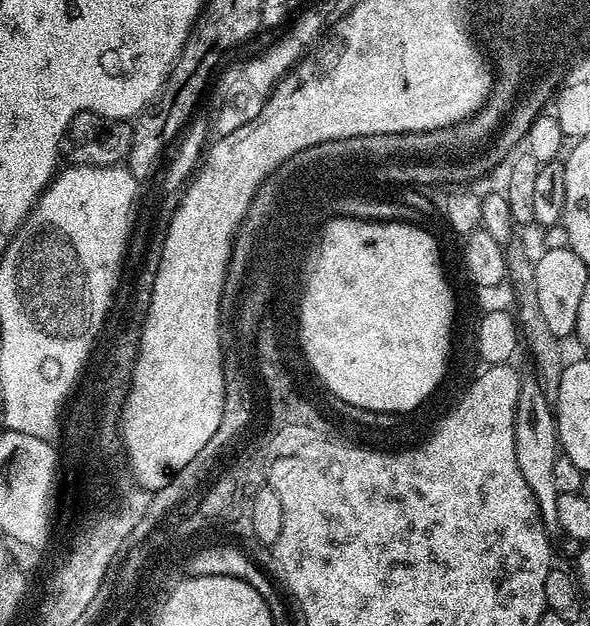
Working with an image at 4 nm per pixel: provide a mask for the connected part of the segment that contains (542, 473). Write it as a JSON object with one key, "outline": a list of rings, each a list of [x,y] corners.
{"outline":[[[524,379],[517,394],[517,414],[515,415],[515,449],[517,450],[517,466],[521,466],[521,475],[529,482],[529,490],[537,502],[539,512],[543,516],[543,525],[548,536],[560,535],[557,522],[557,498],[559,491],[553,486],[553,466],[561,454],[559,447],[559,428],[555,425],[553,404],[543,393],[543,386],[538,379]]]}

